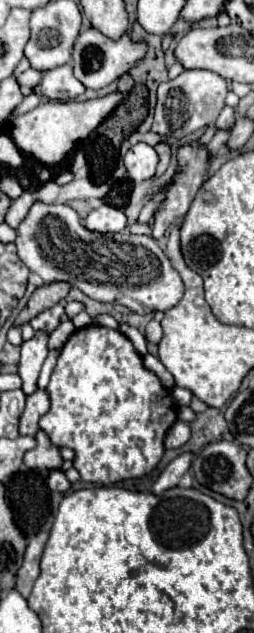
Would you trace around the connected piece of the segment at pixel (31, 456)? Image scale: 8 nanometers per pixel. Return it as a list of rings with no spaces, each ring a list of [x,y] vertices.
[[[38,432],[36,434],[36,448],[28,450],[24,456],[24,464],[32,470],[54,470],[62,466],[62,456],[60,456],[60,448],[54,446],[48,438],[46,432]]]

